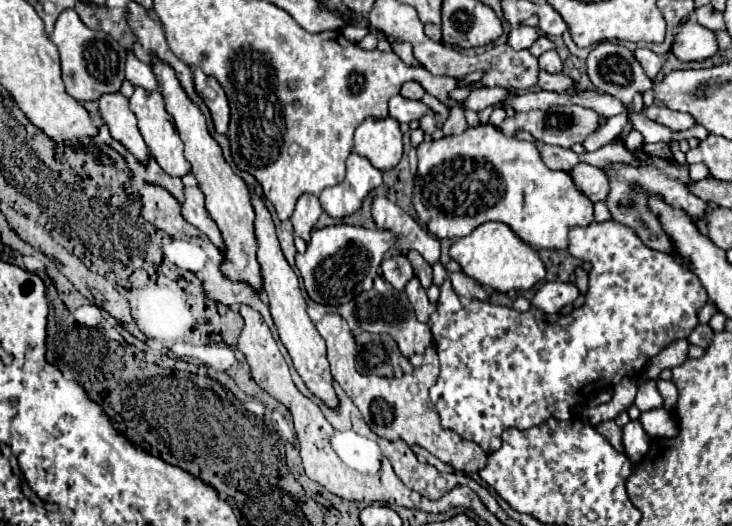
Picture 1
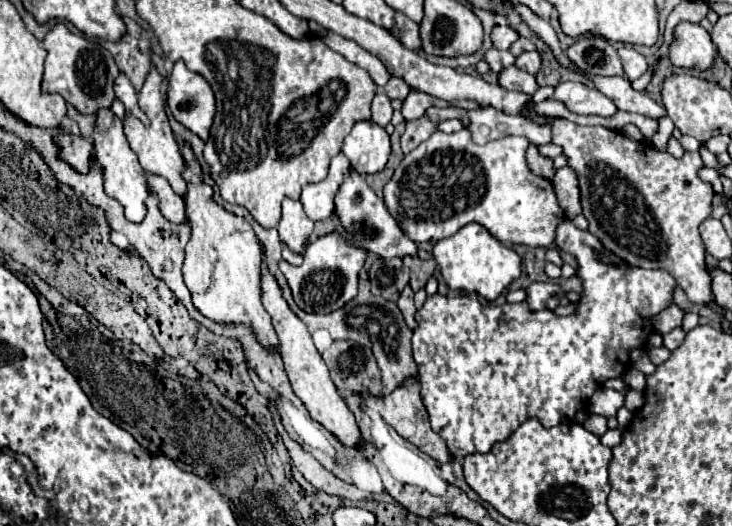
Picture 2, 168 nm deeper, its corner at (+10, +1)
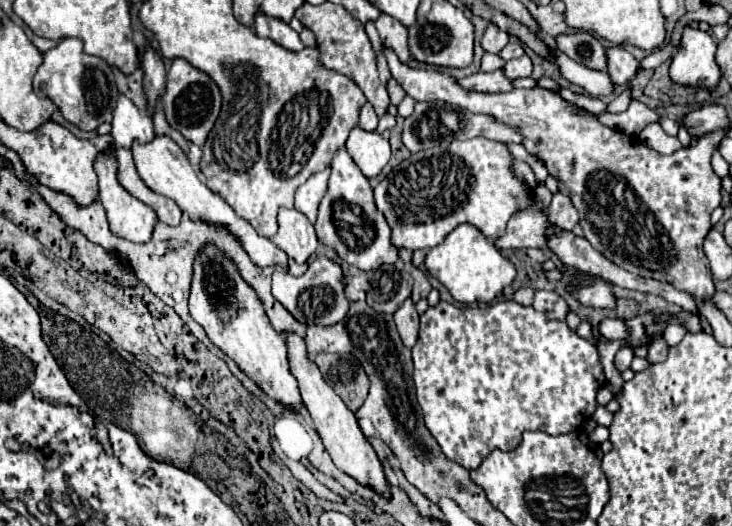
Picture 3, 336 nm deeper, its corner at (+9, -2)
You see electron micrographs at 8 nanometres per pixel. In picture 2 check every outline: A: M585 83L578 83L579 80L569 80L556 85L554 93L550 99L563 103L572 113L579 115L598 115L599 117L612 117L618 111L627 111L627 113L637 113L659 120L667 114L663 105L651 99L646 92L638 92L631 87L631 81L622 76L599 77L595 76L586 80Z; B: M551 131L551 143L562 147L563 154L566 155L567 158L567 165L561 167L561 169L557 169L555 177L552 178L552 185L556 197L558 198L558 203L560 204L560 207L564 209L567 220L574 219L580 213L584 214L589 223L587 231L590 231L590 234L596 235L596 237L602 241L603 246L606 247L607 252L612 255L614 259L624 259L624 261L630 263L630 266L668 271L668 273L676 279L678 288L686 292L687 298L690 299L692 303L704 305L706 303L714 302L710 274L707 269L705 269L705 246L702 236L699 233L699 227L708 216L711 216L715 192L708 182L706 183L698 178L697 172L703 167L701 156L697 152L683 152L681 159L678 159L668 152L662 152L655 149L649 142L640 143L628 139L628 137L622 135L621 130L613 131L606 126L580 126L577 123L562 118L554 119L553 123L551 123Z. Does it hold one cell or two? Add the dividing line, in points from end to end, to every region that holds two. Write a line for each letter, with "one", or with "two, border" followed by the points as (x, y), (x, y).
A: two, border (587, 82), (592, 83), (618, 110)
B: two, border (567, 164), (577, 174), (581, 212)

